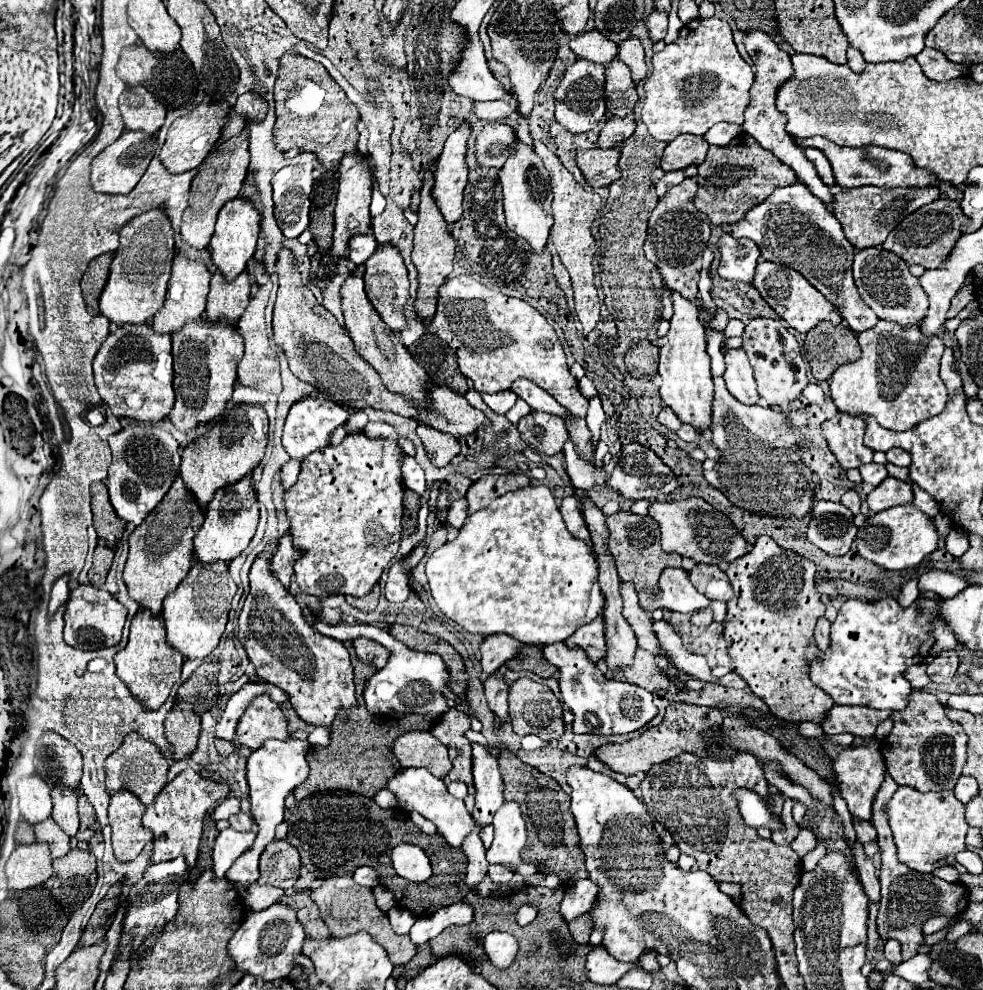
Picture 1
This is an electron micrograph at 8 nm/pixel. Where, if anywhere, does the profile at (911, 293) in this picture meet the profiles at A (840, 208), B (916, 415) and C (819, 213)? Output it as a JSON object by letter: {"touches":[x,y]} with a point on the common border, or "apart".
{"A":{"touches":[869,246]},"B":{"touches":[898,323]},"C":{"touches":[857,288]}}

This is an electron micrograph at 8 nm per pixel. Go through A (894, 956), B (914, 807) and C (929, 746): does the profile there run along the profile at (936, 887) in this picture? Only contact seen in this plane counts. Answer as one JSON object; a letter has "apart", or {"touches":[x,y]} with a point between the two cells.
{"A":{"touches":[899,943]},"B":{"touches":[894,841]},"C":{"touches":[893,778]}}

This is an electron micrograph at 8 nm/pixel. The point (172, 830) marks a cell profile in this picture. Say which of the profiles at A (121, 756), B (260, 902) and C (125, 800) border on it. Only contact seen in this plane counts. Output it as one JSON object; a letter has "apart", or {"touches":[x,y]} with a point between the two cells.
{"A":{"touches":[156,795]},"B":"apart","C":{"touches":[144,825]}}

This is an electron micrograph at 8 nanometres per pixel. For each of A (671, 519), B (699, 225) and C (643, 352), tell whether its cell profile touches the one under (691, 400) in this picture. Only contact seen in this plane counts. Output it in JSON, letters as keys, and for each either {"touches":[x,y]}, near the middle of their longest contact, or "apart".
{"A":"apart","B":{"touches":[682,294]},"C":{"touches":[657,360]}}

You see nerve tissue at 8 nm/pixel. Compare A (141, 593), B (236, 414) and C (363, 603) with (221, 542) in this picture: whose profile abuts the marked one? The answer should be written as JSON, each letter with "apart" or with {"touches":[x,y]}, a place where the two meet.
{"A":{"touches":[195,534]},"B":{"touches":[226,486]},"C":"apart"}

